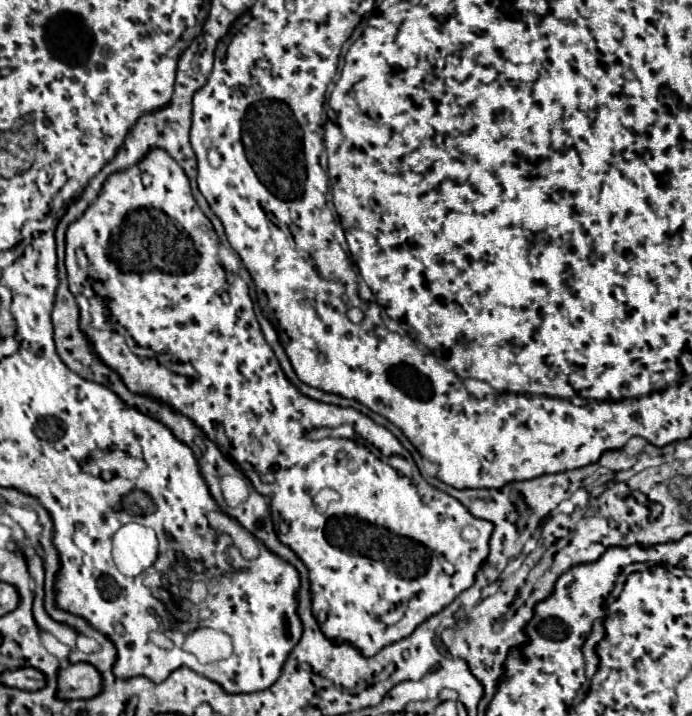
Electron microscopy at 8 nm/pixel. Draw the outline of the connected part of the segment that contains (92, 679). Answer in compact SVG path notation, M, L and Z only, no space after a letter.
M69 664L57 674L57 698L93 698L101 692L101 676L91 664Z

